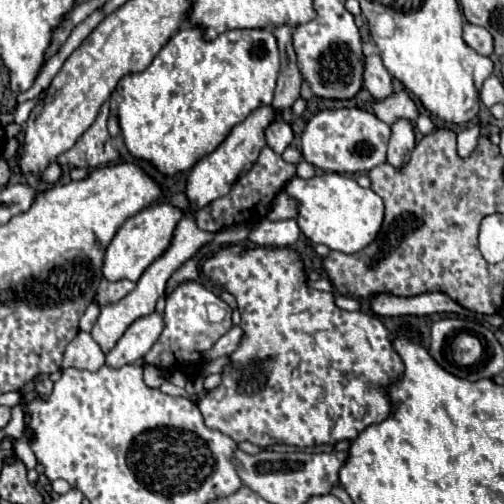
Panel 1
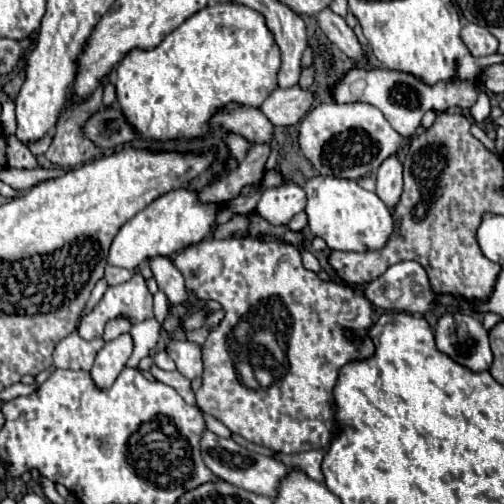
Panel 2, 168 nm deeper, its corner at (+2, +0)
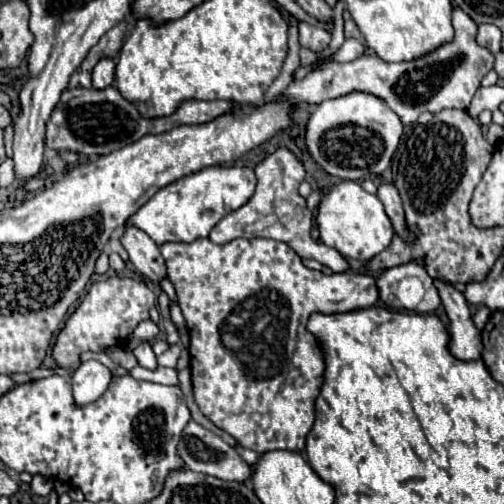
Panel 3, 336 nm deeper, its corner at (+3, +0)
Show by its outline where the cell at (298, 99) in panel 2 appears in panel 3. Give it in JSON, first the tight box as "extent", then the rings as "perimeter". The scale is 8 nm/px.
{"extent":[283,7,495,123],"perimeter":[[[459,7],[453,9],[453,29],[455,37],[449,43],[443,43],[437,51],[431,51],[421,59],[387,63],[375,53],[369,53],[351,63],[321,63],[321,69],[309,73],[303,81],[291,83],[283,95],[293,107],[299,107],[303,103],[317,105],[325,99],[335,99],[351,91],[365,91],[381,97],[403,123],[415,123],[423,111],[439,113],[441,109],[467,109],[471,97],[481,85],[481,79],[493,69],[495,57],[491,51],[477,45],[477,23],[473,23],[473,19],[469,19],[469,15],[465,15]]]}

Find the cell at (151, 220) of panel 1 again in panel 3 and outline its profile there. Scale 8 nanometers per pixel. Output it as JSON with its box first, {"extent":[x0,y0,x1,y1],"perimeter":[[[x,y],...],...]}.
{"extent":[129,167,255,245],"perimeter":[[[205,167],[159,189],[135,215],[129,217],[129,223],[149,233],[157,245],[167,241],[189,243],[207,237],[223,215],[245,205],[253,195],[255,185],[255,173],[249,167]]]}

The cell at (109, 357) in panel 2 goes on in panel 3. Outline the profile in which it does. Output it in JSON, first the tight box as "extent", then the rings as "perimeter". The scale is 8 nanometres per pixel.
{"extent":[71,359,111,407],"perimeter":[[[95,359],[83,361],[73,371],[71,383],[73,383],[73,399],[77,407],[85,407],[97,401],[105,393],[105,389],[111,383],[111,371]]]}

